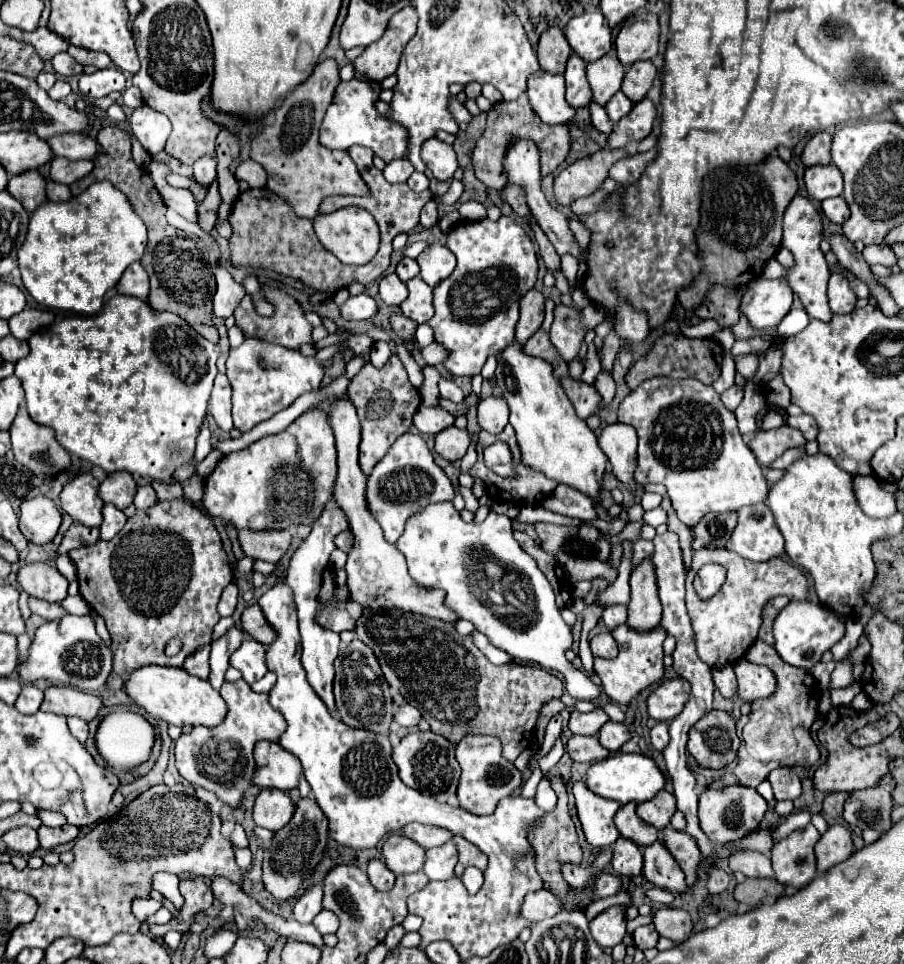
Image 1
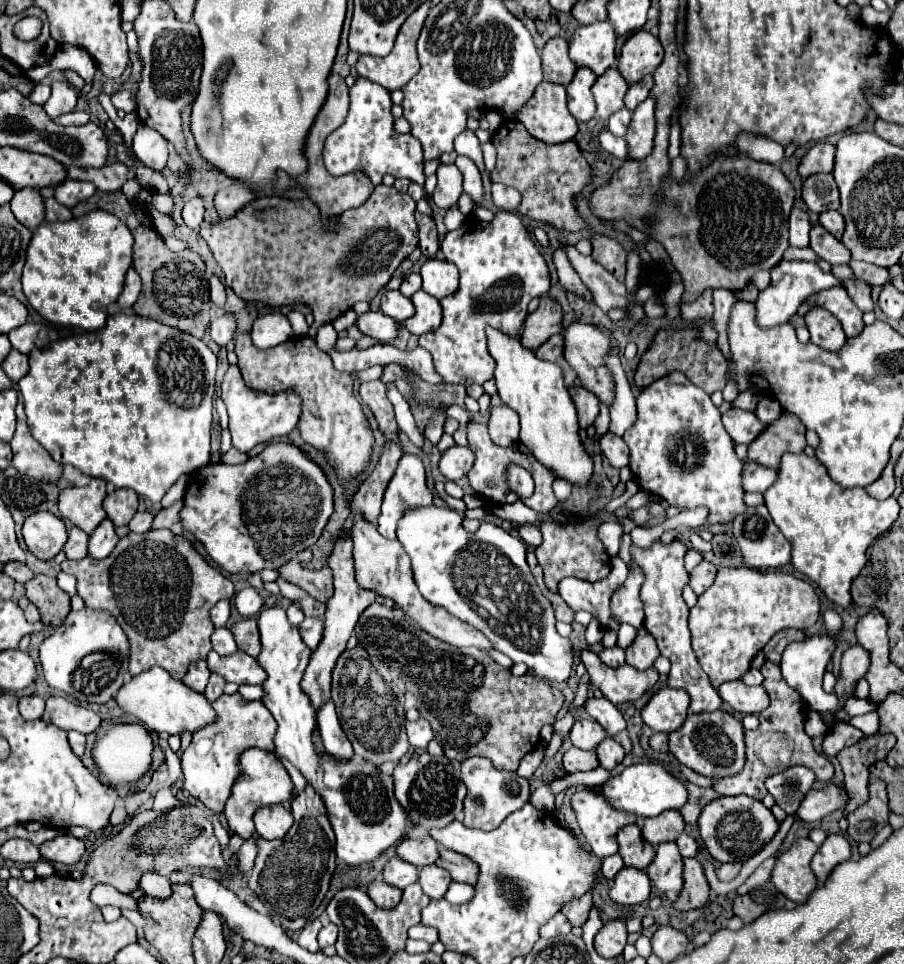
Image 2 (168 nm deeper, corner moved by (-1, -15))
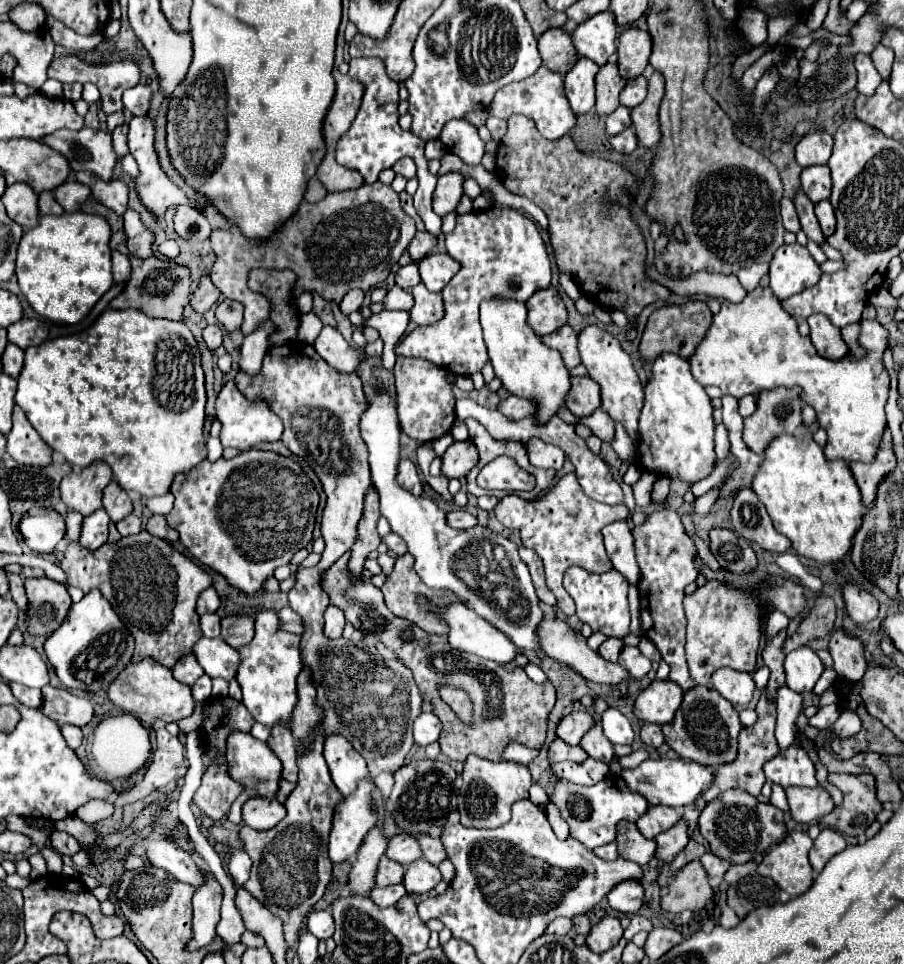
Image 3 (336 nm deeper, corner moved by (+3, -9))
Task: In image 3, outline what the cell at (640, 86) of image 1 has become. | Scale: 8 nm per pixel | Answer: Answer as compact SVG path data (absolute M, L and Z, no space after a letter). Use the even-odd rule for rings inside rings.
M638 76L638 78L634 78L634 80L628 80L626 88L624 88L622 94L620 94L620 104L628 106L628 108L634 108L634 106L638 106L644 98L646 98L646 78L644 78L644 76Z

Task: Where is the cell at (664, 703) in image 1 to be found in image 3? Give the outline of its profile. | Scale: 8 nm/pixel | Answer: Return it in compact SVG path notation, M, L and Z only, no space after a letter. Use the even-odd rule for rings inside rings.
M654 680L642 690L634 704L634 714L642 722L668 724L682 704L682 690L672 680Z

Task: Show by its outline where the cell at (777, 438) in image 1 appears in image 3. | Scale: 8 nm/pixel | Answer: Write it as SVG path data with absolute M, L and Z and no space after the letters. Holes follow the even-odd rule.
M774 388L758 394L758 408L752 416L744 418L744 442L756 452L764 454L772 438L780 434L794 434L800 424L802 402L798 388Z

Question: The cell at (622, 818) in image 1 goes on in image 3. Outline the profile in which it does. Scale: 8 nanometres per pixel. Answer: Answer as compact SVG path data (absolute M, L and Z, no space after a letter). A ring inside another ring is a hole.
M620 822L618 826L618 836L616 836L616 844L618 844L618 854L624 860L632 860L640 866L648 864L654 856L656 850L656 840L648 840L644 838L636 824L632 822Z

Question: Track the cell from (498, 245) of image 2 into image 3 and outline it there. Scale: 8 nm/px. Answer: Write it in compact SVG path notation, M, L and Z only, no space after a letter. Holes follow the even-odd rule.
M490 206L486 210L472 210L470 214L458 214L454 232L446 234L446 248L448 254L460 262L460 270L442 290L444 318L432 326L418 326L416 330L412 330L394 348L394 352L396 356L424 358L444 370L450 370L454 376L472 376L474 372L480 372L488 362L486 344L482 340L482 328L479 324L480 302L488 298L516 298L516 302L526 302L536 290L550 286L550 258L536 230L536 224L522 212L508 206Z

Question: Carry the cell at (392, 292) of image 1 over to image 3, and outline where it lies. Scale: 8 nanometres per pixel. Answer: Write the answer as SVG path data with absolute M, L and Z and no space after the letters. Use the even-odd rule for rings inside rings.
M392 286L384 298L384 308L388 310L410 310L412 306L414 306L412 294L398 286Z

